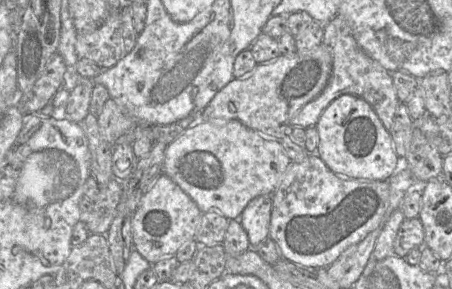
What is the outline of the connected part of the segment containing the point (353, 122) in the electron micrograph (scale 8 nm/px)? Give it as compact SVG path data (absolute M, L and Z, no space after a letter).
M343 94L334 99L315 127L319 134L316 154L342 179L388 181L401 166L390 132L372 106L362 98Z

